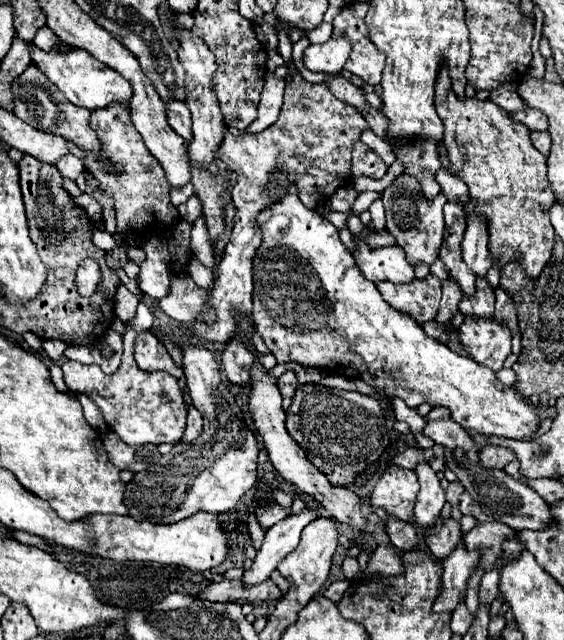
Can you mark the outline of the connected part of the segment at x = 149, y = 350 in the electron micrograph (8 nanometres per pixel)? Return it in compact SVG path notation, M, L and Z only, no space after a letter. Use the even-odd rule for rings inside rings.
M149 330L137 334L135 338L135 362L141 370L153 372L153 370L165 370L173 376L177 376L179 384L185 388L185 376L177 364L173 364L169 352L165 350L163 342L157 340L157 336Z

